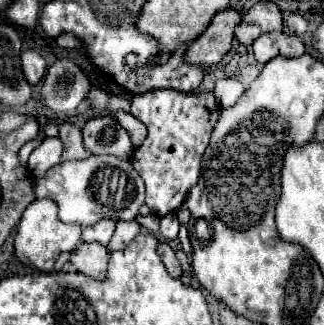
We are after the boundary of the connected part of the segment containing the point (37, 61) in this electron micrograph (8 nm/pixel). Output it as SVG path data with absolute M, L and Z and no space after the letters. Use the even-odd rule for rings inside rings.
M27 49L21 53L21 67L23 67L23 73L25 73L25 79L31 83L31 85L37 85L43 75L45 75L45 59L41 57L39 51L35 49Z

